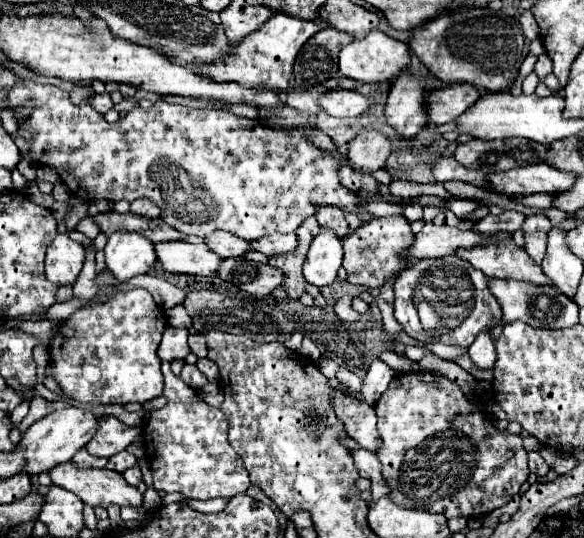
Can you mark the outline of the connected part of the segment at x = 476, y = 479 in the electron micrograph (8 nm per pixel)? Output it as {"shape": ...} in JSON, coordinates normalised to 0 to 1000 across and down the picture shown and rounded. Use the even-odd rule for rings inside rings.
{"shape":[[[731,690],[680,697],[666,712],[656,738],[642,749],[642,764],[646,797],[656,820],[646,849],[656,864],[656,887],[670,905],[666,924],[687,942],[759,954],[765,965],[827,961],[837,957],[844,946],[868,939],[906,887],[906,842],[892,827],[892,809],[878,809],[868,797],[844,794],[844,783],[827,771],[824,745],[817,738],[800,738],[779,708],[759,697]],[[868,838],[882,842],[878,853],[865,853]]]}

